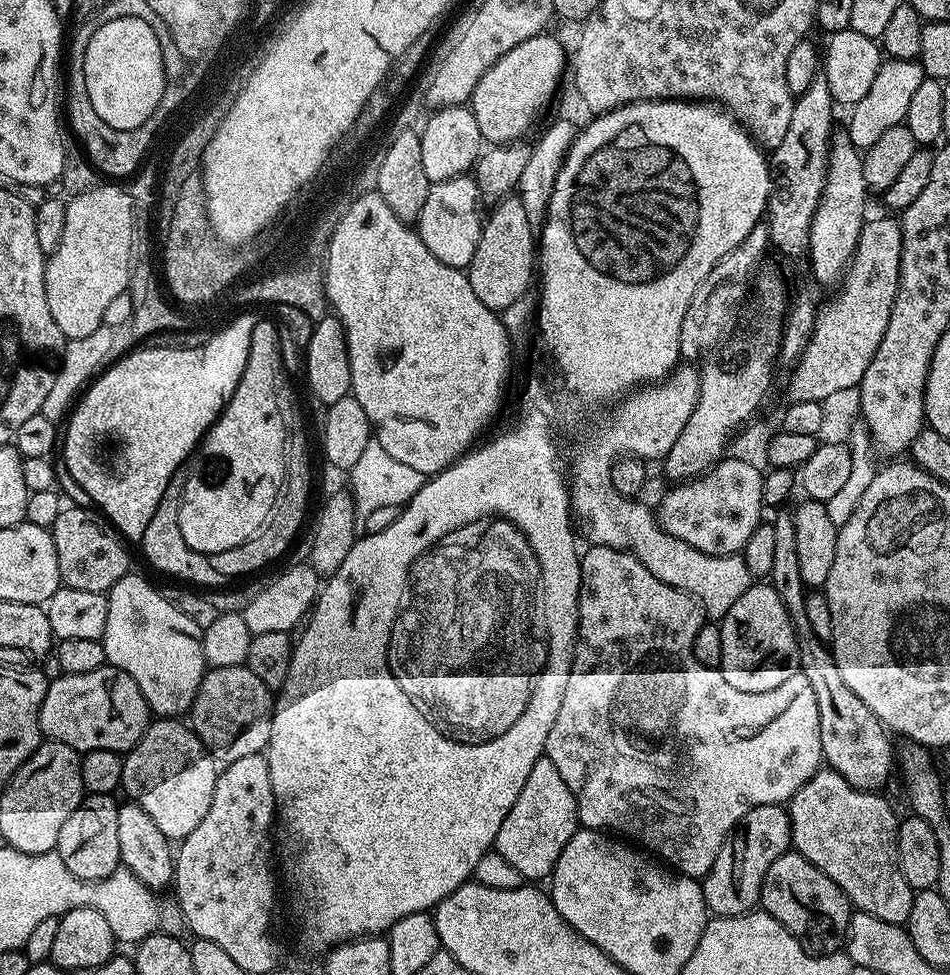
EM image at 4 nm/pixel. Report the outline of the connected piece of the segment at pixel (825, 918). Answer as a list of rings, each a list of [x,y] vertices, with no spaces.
[[[795,850],[782,853],[774,866],[766,870],[759,907],[816,954],[837,951],[845,943],[848,923],[854,911],[844,891]]]

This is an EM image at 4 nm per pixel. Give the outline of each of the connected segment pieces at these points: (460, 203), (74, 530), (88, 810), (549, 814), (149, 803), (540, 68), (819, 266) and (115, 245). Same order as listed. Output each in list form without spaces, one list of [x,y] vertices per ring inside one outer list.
[[[465,174],[450,178],[446,182],[429,183],[426,203],[422,205],[422,214],[414,227],[419,232],[424,245],[438,262],[466,270],[478,250],[478,238],[482,227],[482,201],[475,175]]]
[[[61,507],[54,526],[54,550],[58,550],[58,570],[63,587],[74,590],[94,590],[107,594],[130,570],[125,541],[115,531],[109,530],[99,519],[95,520],[84,508]]]
[[[85,795],[84,800],[62,822],[62,834],[58,834],[55,851],[60,853],[66,870],[83,880],[105,880],[111,872],[121,867],[118,850],[118,810],[120,804],[115,795]]]
[[[543,755],[534,762],[526,777],[526,786],[522,786],[522,794],[518,794],[514,806],[510,806],[510,814],[506,814],[502,821],[494,848],[506,858],[506,862],[517,867],[525,881],[547,881],[558,862],[558,854],[566,850],[566,842],[570,842],[579,824],[576,796],[570,794],[570,786],[566,786],[562,774],[558,774],[558,766]]]
[[[156,718],[124,756],[120,788],[131,803],[142,806],[142,810],[150,814],[168,840],[179,842],[206,818],[206,810],[210,810],[214,798],[217,775],[217,761],[183,719]]]
[[[548,35],[526,38],[526,42],[514,46],[510,54],[502,54],[502,58],[482,74],[470,101],[481,141],[492,146],[523,141],[540,112],[546,111],[548,103],[555,98],[556,87],[564,76],[564,48]]]
[[[836,130],[832,134],[832,145],[828,151],[826,182],[818,210],[810,226],[807,259],[812,259],[812,276],[820,284],[839,285],[848,271],[854,250],[858,246],[860,232],[866,223],[864,203],[868,200],[870,189],[864,177],[864,158],[861,149],[850,142],[847,131]]]
[[[100,182],[96,188],[87,190],[86,193],[73,196],[67,201],[68,209],[66,210],[66,227],[62,230],[62,242],[58,242],[58,246],[47,257],[44,266],[44,277],[46,278],[46,304],[50,306],[50,314],[53,316],[54,322],[58,322],[58,330],[62,330],[65,341],[86,338],[86,334],[94,334],[94,330],[98,330],[103,325],[106,309],[110,307],[112,299],[118,298],[118,294],[129,291],[127,263],[129,261],[130,253],[130,234],[133,227],[132,206],[129,189],[124,186],[119,188],[116,184],[119,183]]]

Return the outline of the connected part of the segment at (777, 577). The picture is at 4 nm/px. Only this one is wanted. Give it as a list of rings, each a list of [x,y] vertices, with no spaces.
[[[782,508],[775,514],[777,516],[772,520],[773,565],[768,580],[775,592],[782,598],[783,604],[791,616],[800,659],[799,671],[804,672],[806,678],[810,678],[810,686],[814,686],[814,694],[818,698],[818,722],[824,751],[823,763],[831,771],[842,774],[842,778],[846,778],[846,782],[850,782],[850,786],[863,792],[876,792],[887,782],[888,774],[891,768],[894,768],[894,744],[892,748],[891,742],[888,741],[889,733],[880,720],[846,686],[846,682],[842,682],[842,676],[838,674],[838,666],[832,660],[829,645],[821,642],[813,634],[810,618],[806,616],[806,585],[801,578],[801,570],[798,565],[792,512]]]

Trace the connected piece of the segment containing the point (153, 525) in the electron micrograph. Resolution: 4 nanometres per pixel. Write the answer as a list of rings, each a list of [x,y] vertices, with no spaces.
[[[181,466],[172,475],[166,486],[166,494],[162,494],[162,502],[158,502],[158,510],[154,510],[150,523],[146,525],[146,534],[142,534],[142,538],[138,541],[138,548],[144,551],[149,566],[157,568],[162,575],[173,576],[176,579],[173,581],[183,582],[185,585],[195,586],[200,590],[208,590],[204,588],[216,588],[219,584],[224,584],[226,577],[218,574],[218,570],[214,570],[209,557],[203,552],[186,546],[186,538],[182,538],[182,526],[178,526],[178,510],[182,510],[182,494],[188,474],[189,469]]]

